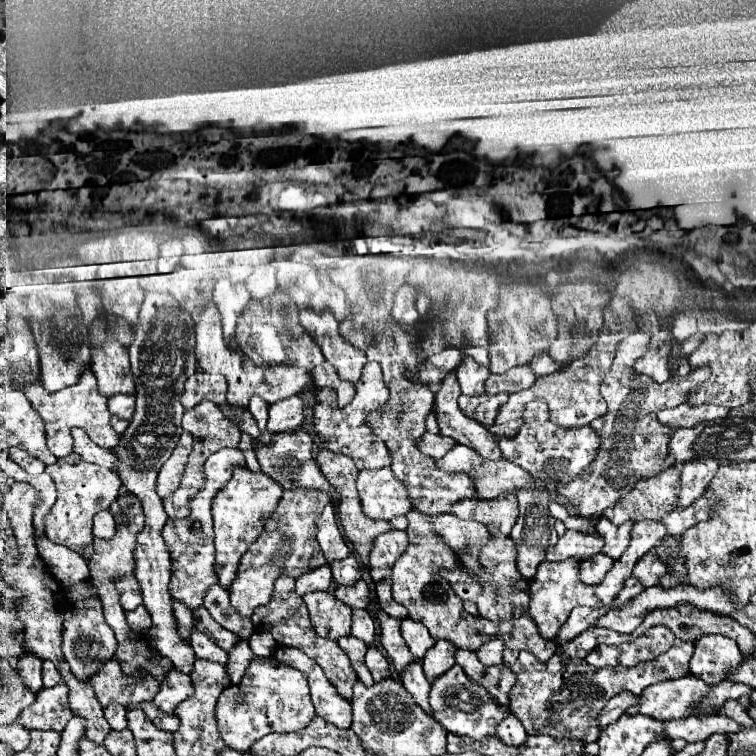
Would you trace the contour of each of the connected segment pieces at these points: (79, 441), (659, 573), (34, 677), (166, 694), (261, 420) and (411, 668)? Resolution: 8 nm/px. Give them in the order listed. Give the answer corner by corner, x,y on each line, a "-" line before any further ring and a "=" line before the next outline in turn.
73,428
73,452
79,454
85,462
97,464
97,466
107,466
115,468
117,466
117,456
111,450
99,448
81,428
=
655,552
645,554
645,556
637,562
637,566
633,568
633,576
641,582
643,588
649,588
649,586
659,584
659,580
661,580
665,574
667,574
667,566
665,566
661,560
657,560
657,554
655,554
=
27,652
17,662
17,668
21,668
21,676
23,676
25,684
33,692
39,692
43,688
43,684
41,684
41,666
43,666
43,660
39,656
35,656
33,652
=
169,670
169,674
161,682
161,690
157,692
157,696
155,696
153,702
163,712
173,714
173,710
177,708
177,704
183,702
183,700
187,700
187,698
191,698
191,696
193,696
191,678
187,674
177,672
177,670
=
253,396
253,398
251,398
251,402
249,402
249,412
251,412
253,418
257,420
259,430
263,430
265,424
267,424
267,410
269,410
269,404
267,404
263,398
259,398
259,396
=
415,660
411,662
401,674
399,674
405,690
415,698
415,702
427,712
427,714
433,714
431,708
429,708
429,680
425,678
423,674
423,668
421,668
421,660

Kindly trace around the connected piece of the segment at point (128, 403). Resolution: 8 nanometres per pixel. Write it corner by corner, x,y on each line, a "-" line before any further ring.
117,394
113,398
109,398
107,402
109,412
123,418
123,420
131,420
133,412
135,412
135,398
129,394

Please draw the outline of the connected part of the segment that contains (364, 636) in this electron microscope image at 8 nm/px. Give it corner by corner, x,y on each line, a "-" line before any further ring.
353,610
353,624
351,624
351,636
367,642
369,646
375,644
375,622
367,610

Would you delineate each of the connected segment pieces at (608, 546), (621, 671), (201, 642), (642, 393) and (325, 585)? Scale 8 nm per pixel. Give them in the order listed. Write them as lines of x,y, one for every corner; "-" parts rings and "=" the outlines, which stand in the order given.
601,516
595,524
595,530
597,534
605,540
605,548
603,548
603,554
611,556
613,560
617,560
625,548
629,546
629,538
631,538
631,528
633,528
633,522
625,522
621,526
615,526
607,516
=
675,640
673,648
667,654
661,654
653,662
635,664
633,668
621,664
609,668
593,668
585,660
571,660
561,654
553,654
547,662
539,662
529,652
521,652
517,664
511,668
517,674
517,684
509,694
509,710
521,720
529,736
545,734
555,740
569,738
583,744
597,742
601,734
597,716
611,696
619,694
621,690
641,694
641,690
653,682
689,674
689,660
694,649
694,644
=
193,630
191,646
193,646
197,658
201,658
201,660
213,660
213,662
219,662
219,664
227,662
227,652
223,648
219,648
213,640
209,640
209,636
205,636
199,630
=
637,330
629,334
619,346
613,360
611,372
601,384
601,396
607,402
607,412
593,420
593,430
601,436
601,448
597,460
589,468
587,482
569,482
559,484
557,492
577,506
577,512
583,518
599,518
601,512
613,508
617,500
629,492
639,480
657,476
663,472
661,464
669,454
671,428
659,424
657,412
663,408
675,408
687,400
691,392
697,392
701,384
709,378
709,368
695,368
685,378
675,376
663,384
657,384
649,376
635,372
633,364
649,348
649,332
=
321,566
321,568
315,568
313,572
307,572
305,576
297,578
297,592
301,596
305,596
307,592
329,590
331,584
333,584
333,578
331,578
329,566

